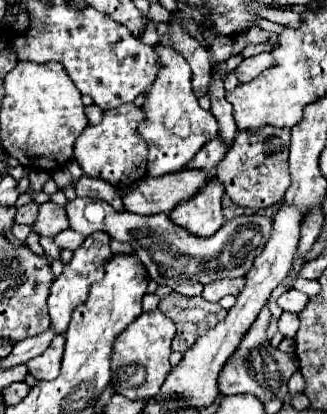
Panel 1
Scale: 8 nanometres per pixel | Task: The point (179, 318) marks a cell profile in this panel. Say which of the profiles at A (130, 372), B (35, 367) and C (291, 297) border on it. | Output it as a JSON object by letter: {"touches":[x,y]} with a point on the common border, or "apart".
{"A":{"touches":[174,326]},"B":"apart","C":"apart"}

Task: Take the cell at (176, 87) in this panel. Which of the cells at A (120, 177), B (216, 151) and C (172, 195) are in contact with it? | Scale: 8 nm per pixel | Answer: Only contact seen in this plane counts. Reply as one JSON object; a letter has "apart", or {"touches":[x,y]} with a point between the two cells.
{"A":{"touches":[144,139]},"B":{"touches":[200,149]},"C":{"touches":[166,172]}}

